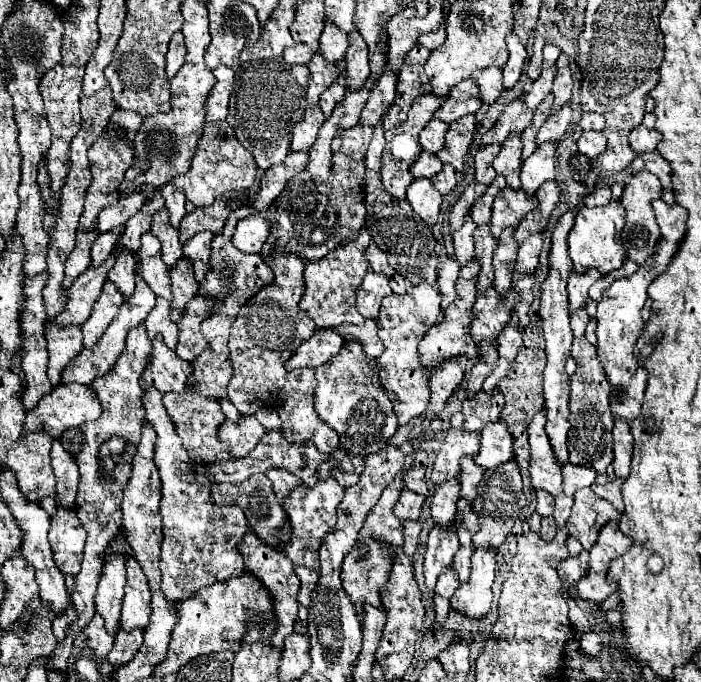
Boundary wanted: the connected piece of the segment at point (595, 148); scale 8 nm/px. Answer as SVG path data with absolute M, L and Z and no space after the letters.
M583 131L577 141L577 147L583 155L595 159L597 155L601 155L605 151L605 137L599 131Z

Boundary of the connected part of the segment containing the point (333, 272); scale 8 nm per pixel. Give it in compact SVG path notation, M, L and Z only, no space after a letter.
M361 227L357 239L345 239L341 245L333 249L333 253L329 253L329 257L305 265L305 273L303 273L305 293L299 301L299 307L309 313L309 317L317 323L319 329L341 323L355 323L355 325L365 323L363 315L357 311L355 305L355 291L357 285L361 285L361 277L369 269L369 261L365 259L365 251L369 243L371 243L371 235L365 227Z

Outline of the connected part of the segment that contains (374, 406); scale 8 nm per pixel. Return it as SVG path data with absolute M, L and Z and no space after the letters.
M345 341L337 357L331 357L325 365L315 369L315 377L315 411L337 431L339 441L347 451L353 455L365 455L389 445L399 423L379 381L375 359L367 357L357 341Z

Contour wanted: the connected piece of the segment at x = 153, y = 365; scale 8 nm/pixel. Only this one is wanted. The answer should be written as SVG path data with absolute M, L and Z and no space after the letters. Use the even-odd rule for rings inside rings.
M159 337L151 341L151 359L143 373L147 385L153 385L161 393L169 391L183 391L189 379L189 363L177 357L173 349L169 349Z

